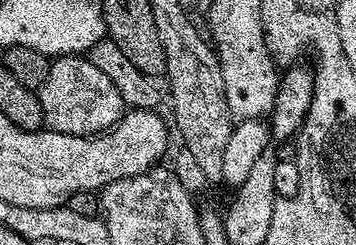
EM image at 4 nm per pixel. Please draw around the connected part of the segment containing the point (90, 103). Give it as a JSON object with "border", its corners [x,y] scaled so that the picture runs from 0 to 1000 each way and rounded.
{"border":[[[233,224],[152,237],[138,306],[126,306],[126,339],[104,376],[129,522],[154,527],[163,543],[250,559],[326,510],[351,457],[351,424],[317,322],[306,322]]]}

